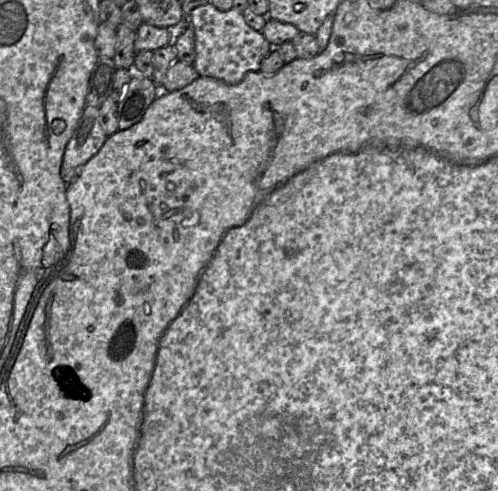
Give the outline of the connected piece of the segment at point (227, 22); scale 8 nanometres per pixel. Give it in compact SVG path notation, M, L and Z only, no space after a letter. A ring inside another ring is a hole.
M209 2L194 8L187 21L195 34L195 59L192 65L199 76L236 85L247 72L259 71L262 60L273 48L262 32L252 29L242 13L235 9L220 11Z

